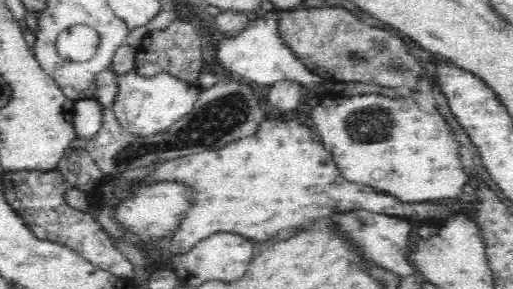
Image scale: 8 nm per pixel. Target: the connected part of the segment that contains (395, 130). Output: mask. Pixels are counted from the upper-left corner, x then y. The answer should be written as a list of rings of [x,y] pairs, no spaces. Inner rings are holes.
[[[333,93],[323,97],[323,101],[313,107],[305,117],[305,124],[319,135],[323,147],[331,153],[333,163],[339,167],[340,174],[355,184],[364,184],[403,203],[431,202],[435,199],[466,197],[463,187],[467,185],[467,171],[461,164],[459,147],[454,134],[443,115],[429,115],[417,107],[417,103],[408,94],[391,98],[381,93],[363,93],[345,96]],[[375,169],[383,169],[381,175],[375,175]],[[443,177],[445,183],[427,183]]]

